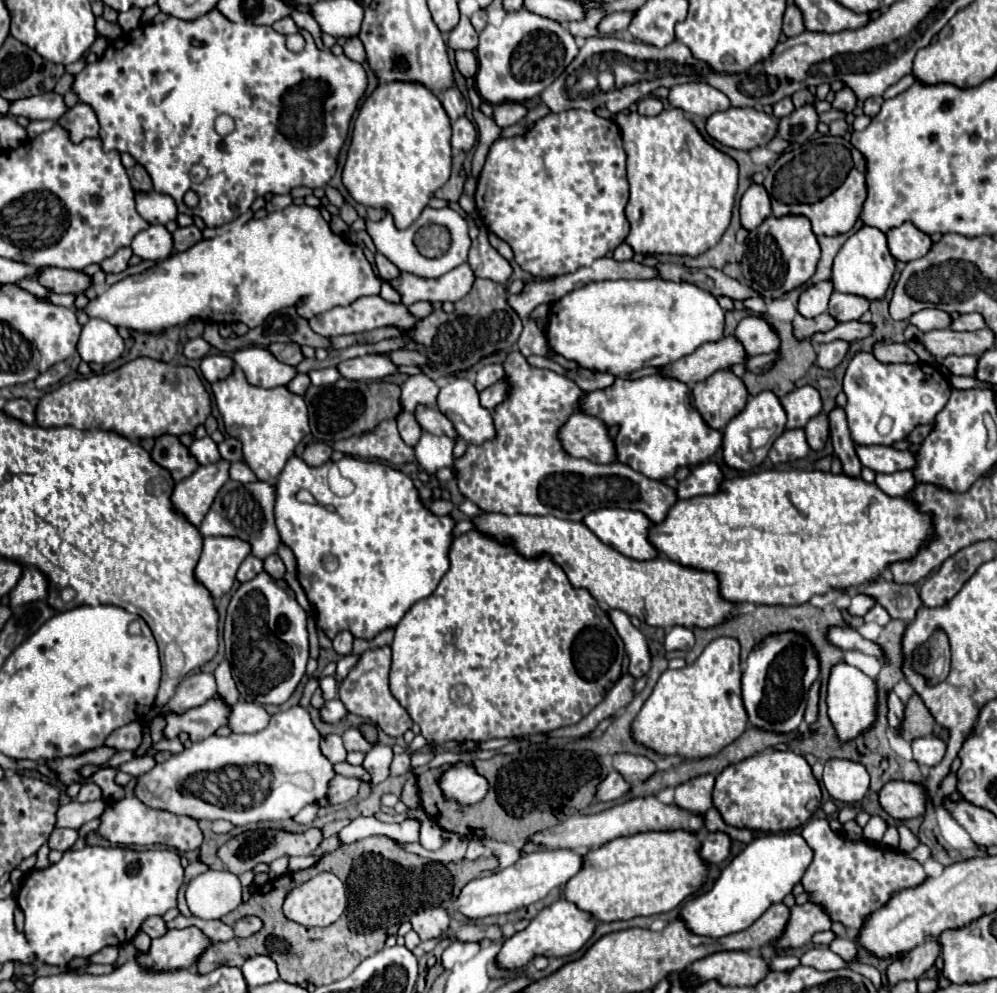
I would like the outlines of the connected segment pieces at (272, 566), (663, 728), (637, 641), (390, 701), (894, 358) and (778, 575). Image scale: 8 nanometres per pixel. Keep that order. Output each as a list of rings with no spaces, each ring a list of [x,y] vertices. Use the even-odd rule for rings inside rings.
[[[272,553],[264,559],[264,571],[268,571],[274,579],[282,579],[284,573],[286,573],[286,567],[284,567],[282,559],[276,553]]]
[[[718,637],[706,645],[700,657],[682,669],[666,669],[652,695],[636,717],[636,739],[656,747],[662,755],[700,759],[716,755],[738,739],[748,727],[748,713],[740,695],[740,643],[734,637]]]
[[[610,609],[608,611],[614,627],[618,629],[624,645],[626,645],[626,655],[628,655],[628,673],[634,679],[642,679],[650,673],[650,649],[648,649],[648,639],[630,623],[630,617],[622,611]]]
[[[378,647],[378,649],[364,651],[340,687],[340,701],[348,707],[350,713],[370,719],[374,725],[378,725],[384,733],[392,737],[400,737],[412,727],[412,719],[408,711],[390,693],[390,687],[388,687],[390,685],[388,683],[390,659],[392,659],[390,647]]]
[[[884,341],[874,347],[874,357],[880,363],[918,363],[918,355],[904,343]]]
[[[790,469],[790,471],[758,471],[748,477],[736,477],[720,483],[720,489],[712,495],[698,495],[692,499],[678,499],[664,521],[654,523],[648,529],[648,541],[654,545],[654,549],[662,555],[666,555],[670,561],[690,567],[690,569],[700,569],[700,571],[712,571],[718,577],[718,591],[720,597],[730,601],[730,603],[756,603],[756,605],[802,605],[812,599],[812,595],[826,595],[834,589],[848,591],[864,585],[866,581],[872,583],[876,581],[892,563],[896,561],[910,561],[918,555],[922,547],[926,547],[934,539],[934,517],[930,513],[924,513],[918,509],[918,505],[910,499],[904,497],[890,497],[886,495],[876,483],[866,483],[862,477],[850,477],[846,473],[834,475],[826,471],[800,471],[800,469]]]

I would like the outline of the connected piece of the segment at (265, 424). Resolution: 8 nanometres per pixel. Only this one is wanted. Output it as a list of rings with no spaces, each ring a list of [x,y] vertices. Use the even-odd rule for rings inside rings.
[[[234,367],[226,379],[212,383],[212,397],[222,415],[226,433],[242,443],[244,463],[260,481],[274,483],[276,475],[284,469],[284,463],[294,455],[294,447],[310,431],[304,399],[300,395],[292,395],[286,387],[252,387],[244,379],[240,367]]]

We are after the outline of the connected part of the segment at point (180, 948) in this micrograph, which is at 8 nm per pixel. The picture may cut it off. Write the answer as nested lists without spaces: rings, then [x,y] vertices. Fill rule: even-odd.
[[[198,927],[186,929],[170,929],[164,937],[154,939],[150,953],[138,955],[138,961],[144,965],[156,963],[158,971],[176,971],[186,969],[196,963],[196,955],[208,947],[208,939],[202,935]]]

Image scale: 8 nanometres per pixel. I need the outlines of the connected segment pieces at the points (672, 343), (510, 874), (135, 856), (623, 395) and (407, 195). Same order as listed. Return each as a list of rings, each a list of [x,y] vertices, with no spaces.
[[[616,279],[588,283],[556,301],[546,323],[548,345],[558,355],[576,361],[584,369],[612,373],[616,377],[628,375],[642,367],[668,365],[672,359],[680,359],[680,355],[690,355],[702,343],[716,343],[722,337],[724,311],[714,295],[690,283],[674,283],[664,279]]]
[[[554,849],[554,851],[538,851],[538,853],[522,855],[512,867],[502,869],[496,875],[484,875],[482,879],[470,881],[460,893],[462,897],[460,911],[468,919],[482,919],[488,915],[510,913],[514,909],[526,907],[530,903],[544,899],[552,889],[570,881],[582,869],[582,863],[584,863],[584,855],[572,849]]]
[[[86,845],[84,849],[68,849],[64,851],[62,859],[58,863],[52,863],[46,869],[32,869],[26,873],[26,877],[22,877],[22,885],[16,893],[16,903],[24,913],[24,935],[28,945],[34,951],[36,961],[54,965],[54,967],[64,967],[70,959],[74,957],[90,957],[94,953],[98,953],[100,949],[108,947],[108,945],[116,945],[122,947],[126,943],[130,943],[134,939],[134,935],[140,931],[140,925],[144,923],[144,919],[152,917],[152,915],[164,915],[168,909],[174,909],[178,905],[178,889],[182,887],[184,881],[184,869],[180,865],[180,855],[172,849],[144,849],[144,851],[136,851],[132,847],[102,847],[102,845]]]
[[[660,375],[636,381],[618,377],[612,387],[586,393],[582,411],[596,415],[606,425],[620,425],[614,437],[618,461],[650,479],[666,479],[672,477],[678,467],[694,467],[712,457],[722,445],[722,433],[712,431],[692,407],[690,389],[684,387],[684,383],[660,379]]]
[[[384,83],[364,101],[358,111],[352,141],[348,149],[348,159],[342,171],[342,183],[364,207],[384,209],[392,215],[398,229],[410,227],[422,209],[428,205],[430,197],[440,189],[450,177],[450,119],[440,107],[440,99],[420,83]]]

